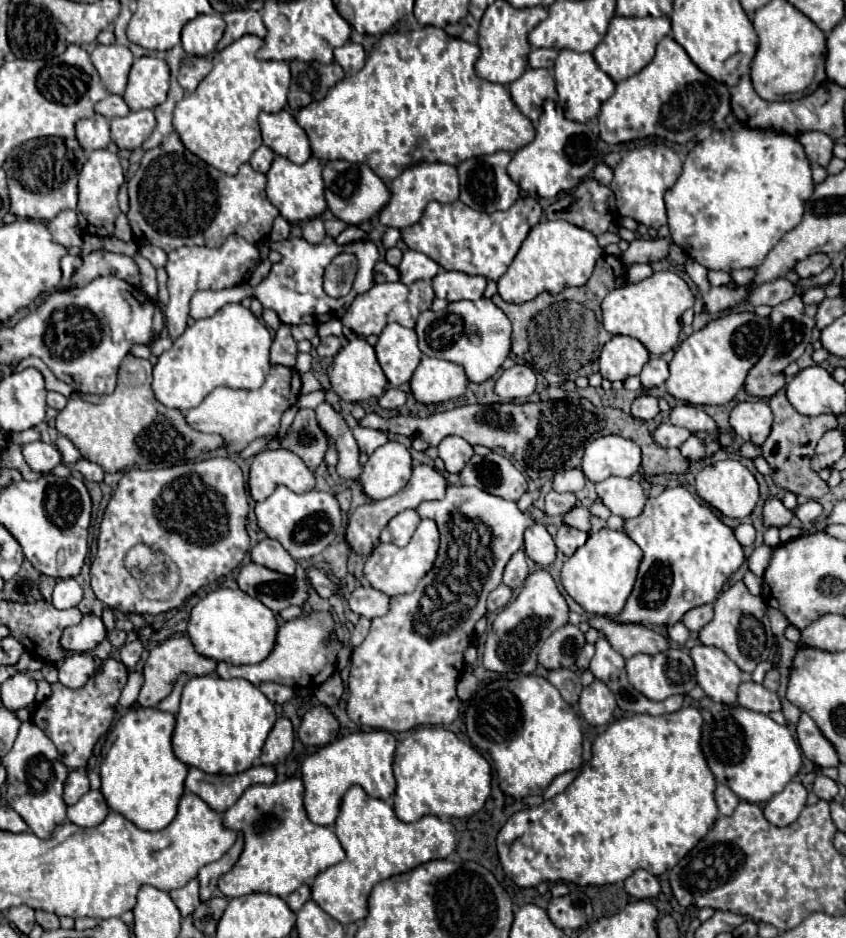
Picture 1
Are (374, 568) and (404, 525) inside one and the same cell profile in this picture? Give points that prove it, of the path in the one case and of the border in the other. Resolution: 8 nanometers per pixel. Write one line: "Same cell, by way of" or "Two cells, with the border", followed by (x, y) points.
Two cells, with the border (380, 542), (404, 547), (415, 534), (422, 520)

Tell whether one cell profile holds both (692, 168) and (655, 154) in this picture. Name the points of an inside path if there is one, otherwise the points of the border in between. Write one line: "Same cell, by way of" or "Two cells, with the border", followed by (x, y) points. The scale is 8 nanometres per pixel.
Two cells, with the border (668, 225), (667, 208), (664, 198), (667, 191), (675, 185), (675, 181), (680, 177), (680, 172), (683, 170), (683, 157)

